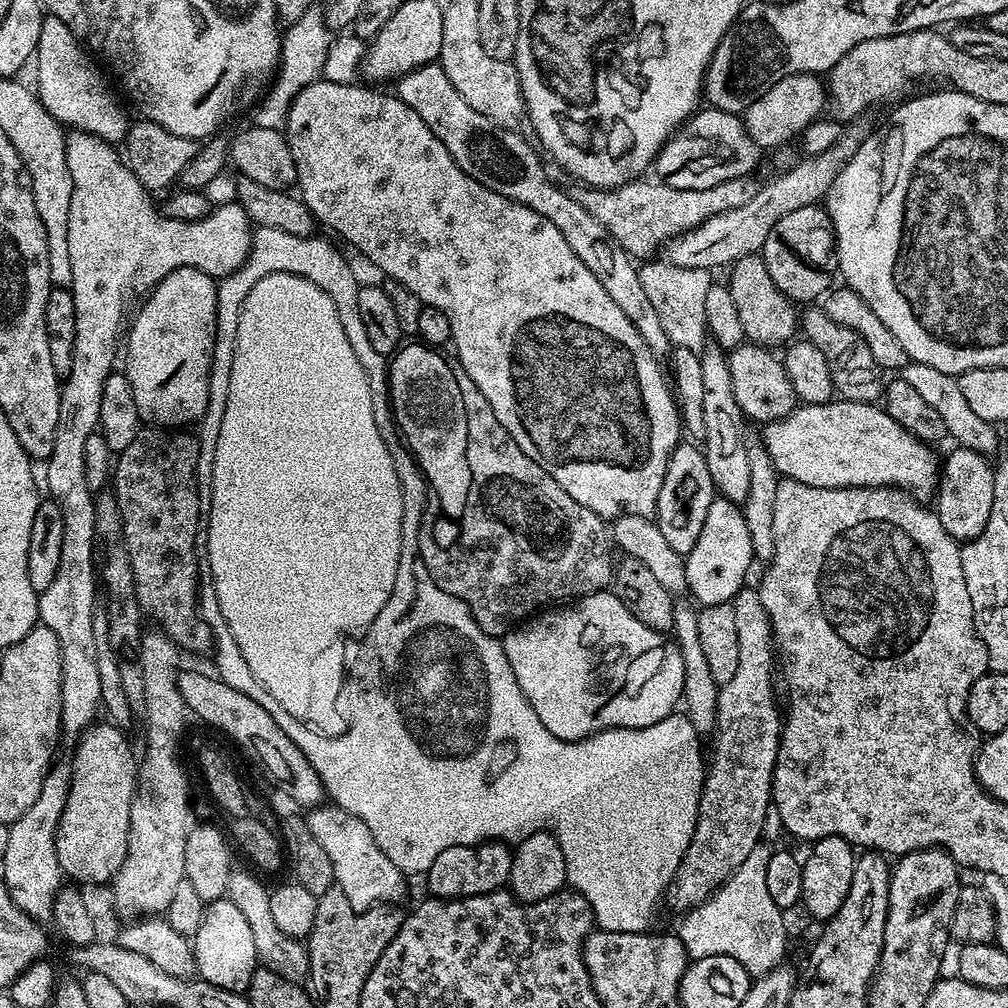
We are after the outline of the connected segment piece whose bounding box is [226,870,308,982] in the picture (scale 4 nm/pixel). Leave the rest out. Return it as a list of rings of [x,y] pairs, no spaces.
[[[233,870],[228,879],[227,899],[242,910],[250,931],[254,934],[254,946],[259,963],[265,968],[271,968],[297,982],[303,981],[308,976],[308,949],[297,937],[282,934],[274,923],[274,914],[270,911],[270,888],[259,880],[259,875],[251,871],[240,872]]]

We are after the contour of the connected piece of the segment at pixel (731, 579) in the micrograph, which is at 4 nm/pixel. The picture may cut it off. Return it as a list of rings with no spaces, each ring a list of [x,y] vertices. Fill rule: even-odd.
[[[723,498],[712,500],[710,511],[706,513],[706,522],[702,525],[702,534],[698,534],[694,550],[690,550],[690,554],[684,557],[691,599],[700,606],[729,603],[745,587],[747,580],[744,579],[752,564],[754,565],[754,557],[750,530],[746,530],[746,518],[741,505]]]

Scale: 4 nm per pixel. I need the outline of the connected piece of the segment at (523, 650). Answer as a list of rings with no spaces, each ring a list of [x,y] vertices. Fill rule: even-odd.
[[[608,590],[596,592],[593,596],[582,596],[571,606],[549,607],[547,610],[541,611],[535,619],[529,618],[519,626],[505,632],[502,643],[506,658],[510,662],[510,670],[514,670],[514,678],[518,682],[518,686],[522,686],[522,694],[526,694],[530,706],[534,706],[534,711],[538,714],[539,721],[546,726],[546,730],[550,730],[550,734],[554,734],[554,738],[585,740],[588,736],[593,736],[595,732],[611,728],[654,726],[654,722],[662,722],[662,718],[673,715],[677,711],[684,695],[684,667],[679,644],[665,633],[650,630],[650,626],[633,620],[630,610],[626,610],[626,606],[622,606],[622,602]]]

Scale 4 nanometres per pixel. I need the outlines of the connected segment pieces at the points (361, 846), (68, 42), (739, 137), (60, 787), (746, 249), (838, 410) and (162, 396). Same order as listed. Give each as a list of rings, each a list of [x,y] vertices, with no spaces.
[[[331,802],[313,807],[309,812],[312,812],[306,816],[309,830],[333,863],[335,887],[346,894],[346,902],[350,902],[356,912],[365,912],[377,902],[391,904],[403,901],[405,873],[400,872],[386,854],[382,854],[378,842],[374,842],[374,834],[370,834],[362,818]]]
[[[45,15],[42,22],[42,38],[38,38],[34,68],[35,64],[35,91],[42,106],[50,110],[50,114],[60,125],[77,132],[89,132],[109,142],[123,141],[127,137],[130,115],[120,105],[121,97],[112,93],[112,88],[108,85],[109,77],[100,73],[101,65],[89,55],[85,45],[70,30],[70,26],[66,26],[66,22],[54,15]]]
[[[704,106],[668,137],[655,158],[654,172],[663,183],[678,190],[706,190],[706,186],[718,186],[718,182],[730,178],[752,176],[760,164],[760,156],[762,149],[752,141],[737,113]]]
[[[53,763],[46,778],[42,782],[42,791],[34,806],[22,814],[13,824],[7,825],[8,841],[6,854],[2,857],[4,864],[3,884],[8,887],[12,901],[25,912],[41,922],[53,919],[52,907],[56,905],[56,894],[62,887],[62,873],[56,849],[56,831],[62,818],[62,810],[66,810],[66,798],[70,794],[72,782],[71,763]]]
[[[864,118],[851,121],[841,131],[834,146],[830,146],[830,150],[805,155],[805,160],[798,161],[789,172],[784,172],[773,180],[765,179],[758,194],[754,194],[754,198],[750,198],[746,206],[738,206],[738,210],[726,210],[726,214],[718,214],[702,222],[702,226],[682,234],[667,245],[667,259],[683,268],[717,270],[716,268],[722,267],[723,264],[724,267],[731,266],[735,260],[743,256],[757,255],[763,249],[770,230],[774,230],[774,226],[778,226],[778,221],[786,218],[786,214],[793,210],[802,210],[802,206],[821,203],[834,178],[842,172],[846,162],[854,158],[858,146],[862,146],[862,142],[869,136],[870,127],[868,128],[866,121]]]
[[[833,398],[826,404],[800,404],[789,416],[774,420],[763,429],[764,448],[781,477],[819,488],[898,488],[921,502],[936,495],[941,465],[933,449],[907,432],[879,403],[863,404]]]
[[[197,268],[174,270],[166,274],[166,278],[159,280],[156,287],[147,293],[143,301],[145,304],[136,316],[136,324],[140,328],[127,329],[126,375],[134,394],[134,401],[137,402],[138,414],[145,425],[176,430],[181,426],[195,425],[206,414],[210,366],[216,337],[216,286],[217,281],[213,277]]]

